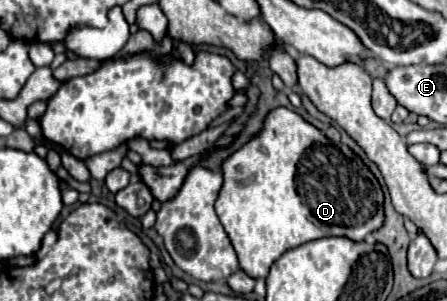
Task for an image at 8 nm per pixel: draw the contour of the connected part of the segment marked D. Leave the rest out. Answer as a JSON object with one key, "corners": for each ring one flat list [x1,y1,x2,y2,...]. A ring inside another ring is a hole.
{"corners":[[276,108,276,110,272,110,272,112,268,114,266,122,264,122,262,132,260,132,252,142,248,142,244,148,240,148,238,152,234,152,228,160,224,160,224,164,222,164,222,174,224,174,224,186,222,186,220,196,218,196,218,200,216,200,216,214,218,214,218,218,220,218,226,234,228,234,228,238,230,238,234,250,236,250,240,268,242,268,248,276,252,276,254,280,256,280,256,278,266,278,270,266,272,266,286,250,292,250,292,248,296,248,296,246,300,246,300,244,306,244,306,242,310,242,310,240,324,238,324,236,346,236,346,238,350,238,350,240,364,240,366,234,378,230,378,228,382,226,382,222,384,222,384,196,382,196,382,188,380,188,378,180,374,178,374,174,366,168,366,164,364,164,358,156,352,158,352,160,346,160,346,158,340,154,340,150,338,150,318,128,314,128,312,124,308,124,306,120,302,120,296,112,292,112,292,110,288,110,288,108]]}

